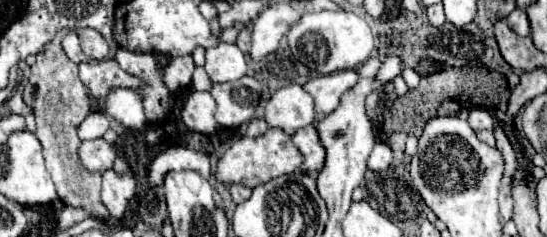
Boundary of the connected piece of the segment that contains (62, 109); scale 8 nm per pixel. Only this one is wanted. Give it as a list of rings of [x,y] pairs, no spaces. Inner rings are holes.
[[[61,31],[37,55],[37,61],[31,67],[31,77],[29,77],[29,87],[25,91],[25,97],[29,97],[29,107],[33,109],[33,115],[37,121],[35,135],[43,145],[45,165],[53,177],[53,183],[57,187],[61,201],[69,207],[87,209],[87,213],[91,213],[91,217],[95,219],[109,221],[107,209],[101,203],[101,175],[87,173],[77,159],[77,147],[81,143],[77,137],[77,127],[91,113],[91,105],[89,105],[87,89],[81,85],[81,79],[77,75],[77,65],[65,55],[61,47],[63,37],[65,37],[65,31]],[[65,85],[79,85],[79,89],[65,87]]]

